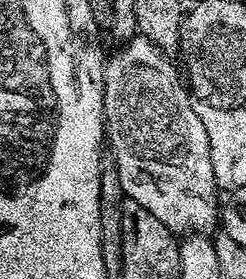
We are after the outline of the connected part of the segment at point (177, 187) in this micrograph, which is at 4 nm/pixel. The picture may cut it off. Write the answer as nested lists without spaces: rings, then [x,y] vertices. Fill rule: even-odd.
[[[135,37],[123,42],[117,49],[119,51],[111,59],[109,56],[102,68],[102,122],[104,124],[104,135],[108,140],[109,154],[113,155],[119,169],[123,196],[136,201],[136,205],[144,205],[144,209],[148,209],[148,213],[152,213],[152,217],[159,219],[169,231],[175,233],[181,233],[181,231],[186,231],[182,233],[213,232],[220,223],[220,191],[215,184],[214,174],[212,173],[212,157],[210,156],[210,146],[208,145],[208,133],[204,133],[204,121],[200,121],[200,117],[196,117],[191,92],[188,90],[179,68],[177,71],[166,60],[169,58],[159,51],[156,45],[152,45],[147,39],[141,37]]]

